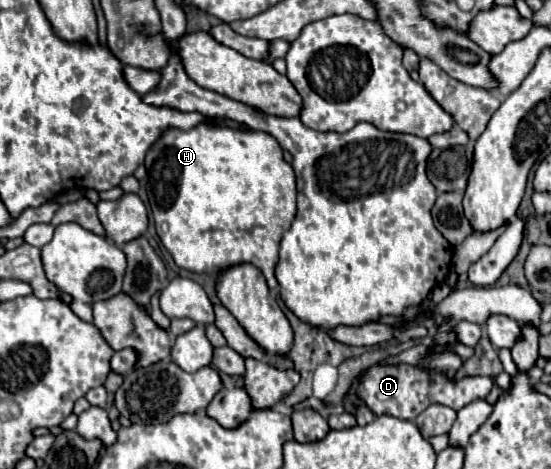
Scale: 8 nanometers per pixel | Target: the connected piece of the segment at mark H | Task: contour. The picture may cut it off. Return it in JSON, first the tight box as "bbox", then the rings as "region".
{"bbox":[145,122,295,289],"region":[[[203,122],[191,130],[169,128],[151,146],[145,158],[147,196],[163,246],[179,268],[197,274],[221,274],[237,264],[257,266],[270,289],[277,289],[275,264],[281,236],[295,218],[295,172],[283,160],[279,142],[265,132],[243,132]]]}

